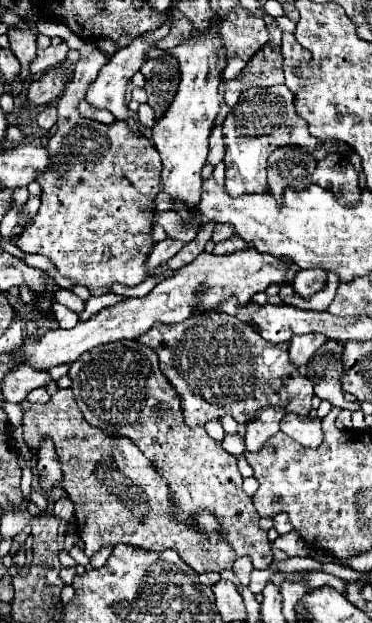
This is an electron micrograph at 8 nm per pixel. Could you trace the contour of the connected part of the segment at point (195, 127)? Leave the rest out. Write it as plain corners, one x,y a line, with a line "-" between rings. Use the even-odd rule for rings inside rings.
213,22
205,32
191,38
185,44
179,44
171,50
161,50
157,47
147,52
147,59
160,58
161,54
171,54
179,60
179,88
177,94
167,108
167,112
155,122
151,128
151,142
163,158
163,174
161,186
163,192
175,196
185,202
189,208
195,208
201,196
201,168
207,162
209,154
209,136
219,114
219,86
223,80
223,70
227,66
225,42
219,36
217,22

